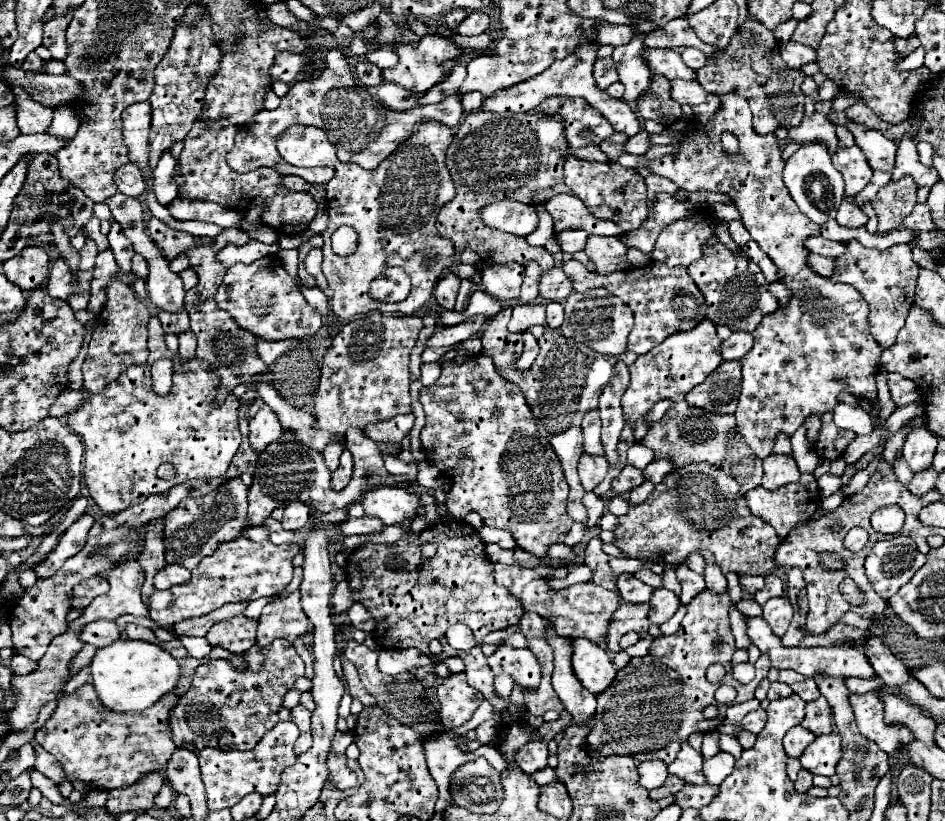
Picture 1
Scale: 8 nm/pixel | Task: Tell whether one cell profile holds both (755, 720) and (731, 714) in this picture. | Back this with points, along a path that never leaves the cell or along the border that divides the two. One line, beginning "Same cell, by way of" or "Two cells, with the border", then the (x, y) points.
Two cells, with the border (736, 723), (740, 722), (741, 718), (745, 717), (745, 714), (748, 714), (750, 711), (760, 708)

